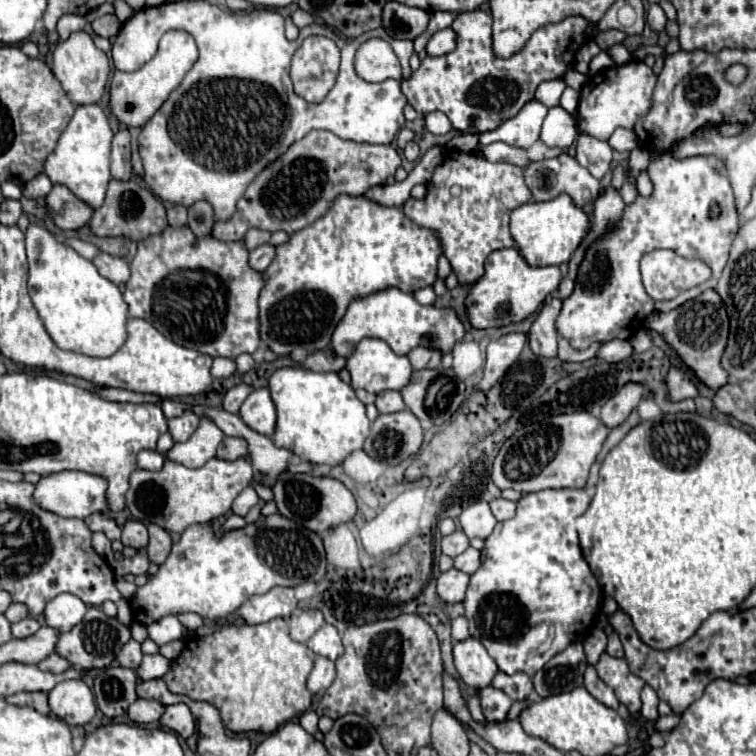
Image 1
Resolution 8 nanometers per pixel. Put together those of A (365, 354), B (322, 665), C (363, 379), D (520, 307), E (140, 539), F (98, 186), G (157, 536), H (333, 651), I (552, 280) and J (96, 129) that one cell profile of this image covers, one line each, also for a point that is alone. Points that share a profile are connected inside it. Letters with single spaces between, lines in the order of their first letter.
A C
B
D I
E
F J
G
H

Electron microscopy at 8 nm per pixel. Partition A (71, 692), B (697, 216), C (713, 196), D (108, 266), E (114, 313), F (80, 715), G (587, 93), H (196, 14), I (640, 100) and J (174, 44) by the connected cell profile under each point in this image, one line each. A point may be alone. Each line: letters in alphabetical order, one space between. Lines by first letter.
A F
B C
D
E
G I
H
J

